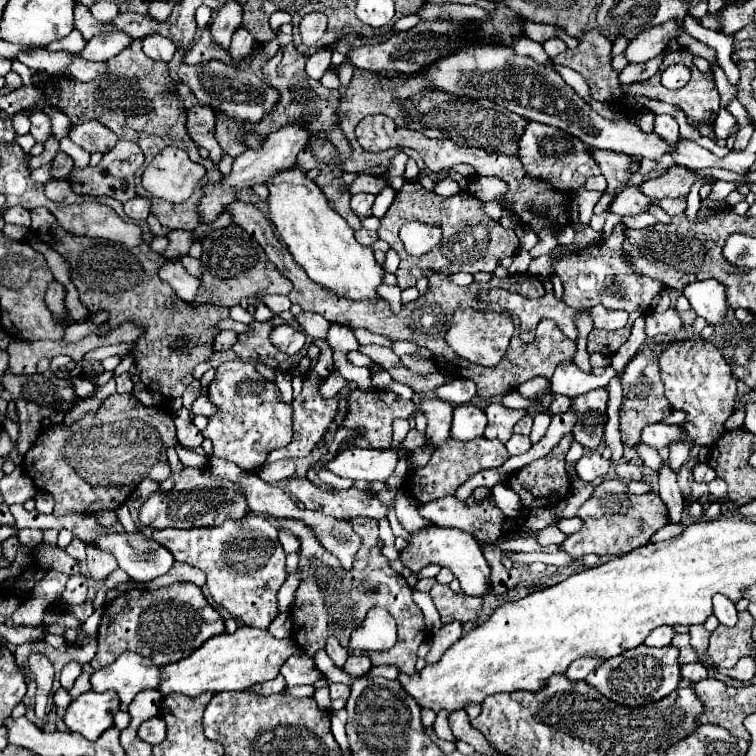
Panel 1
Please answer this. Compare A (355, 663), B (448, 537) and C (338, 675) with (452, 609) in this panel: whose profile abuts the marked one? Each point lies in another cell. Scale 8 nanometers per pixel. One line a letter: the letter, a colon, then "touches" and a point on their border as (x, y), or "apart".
A: apart
B: touches (471, 595)
C: apart

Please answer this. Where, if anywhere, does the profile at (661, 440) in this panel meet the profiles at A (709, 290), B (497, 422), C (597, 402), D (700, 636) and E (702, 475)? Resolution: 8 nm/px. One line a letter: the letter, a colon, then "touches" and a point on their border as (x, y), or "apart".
A: apart
B: apart
C: apart
D: apart
E: apart

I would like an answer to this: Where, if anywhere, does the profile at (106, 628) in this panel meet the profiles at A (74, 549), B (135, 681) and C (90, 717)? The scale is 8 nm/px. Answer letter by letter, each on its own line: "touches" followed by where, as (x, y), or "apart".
A: apart
B: touches (132, 652)
C: apart

